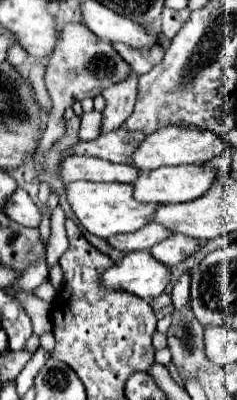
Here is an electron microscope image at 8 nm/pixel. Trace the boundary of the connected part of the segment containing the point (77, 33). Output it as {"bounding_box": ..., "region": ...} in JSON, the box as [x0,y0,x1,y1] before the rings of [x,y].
{"bounding_box":[39,23,130,159],"region":[[[66,23],[62,27],[60,39],[56,41],[54,51],[46,61],[46,89],[54,103],[54,113],[48,118],[47,126],[39,143],[39,159],[41,159],[65,133],[64,109],[74,101],[82,101],[84,97],[96,97],[112,83],[124,79],[130,67],[112,47],[112,43],[98,39],[88,27],[82,23]]]}

